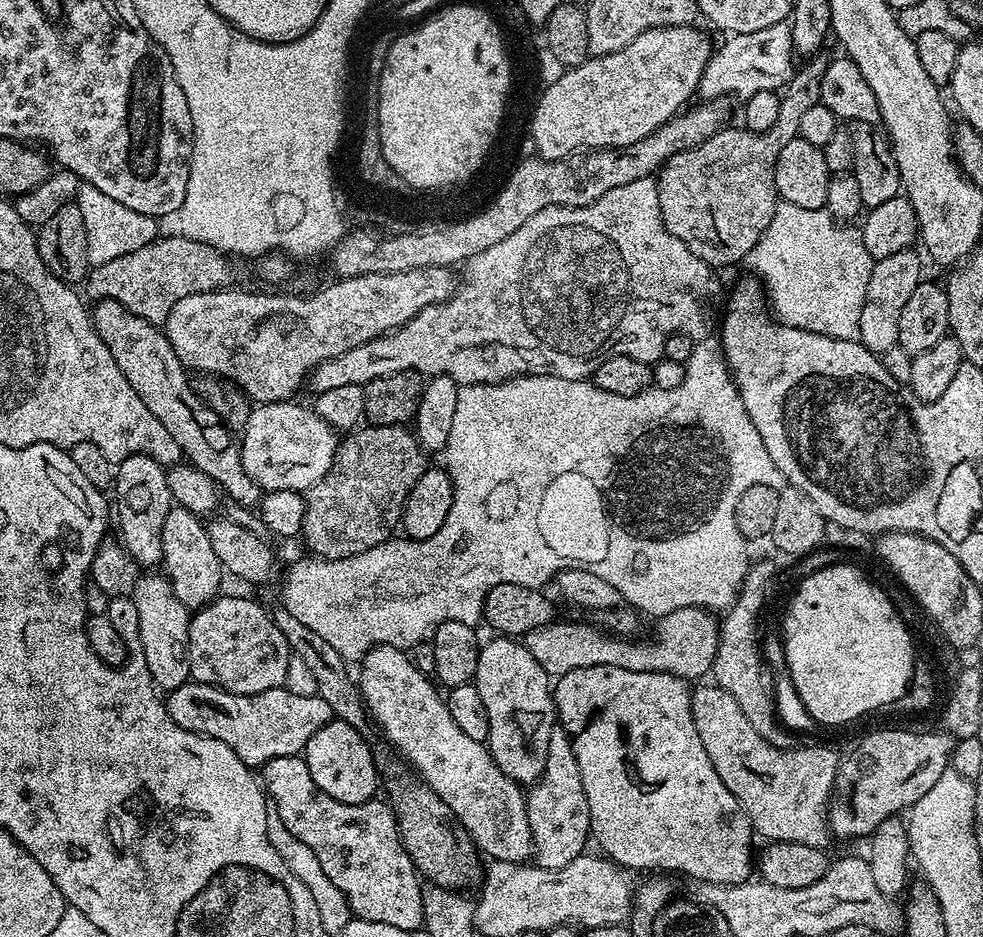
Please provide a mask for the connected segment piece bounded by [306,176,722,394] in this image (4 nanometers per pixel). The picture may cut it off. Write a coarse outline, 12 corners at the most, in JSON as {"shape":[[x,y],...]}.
{"shape":[[651,176],[550,206],[449,300],[319,364],[588,380],[709,339],[717,269]]}

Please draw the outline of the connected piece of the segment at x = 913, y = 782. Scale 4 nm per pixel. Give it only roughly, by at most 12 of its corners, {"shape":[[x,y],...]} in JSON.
{"shape":[[880,728],[841,759],[831,835],[867,838],[949,771],[943,730]]}

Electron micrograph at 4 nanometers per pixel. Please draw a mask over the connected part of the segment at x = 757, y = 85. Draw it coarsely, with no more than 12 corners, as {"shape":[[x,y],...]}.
{"shape":[[787,23],[732,34],[708,59],[704,98],[749,100],[792,80]]}

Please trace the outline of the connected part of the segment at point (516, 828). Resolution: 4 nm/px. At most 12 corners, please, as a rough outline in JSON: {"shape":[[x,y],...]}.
{"shape":[[405,649],[358,687],[383,739],[492,860],[532,856],[525,789]]}

